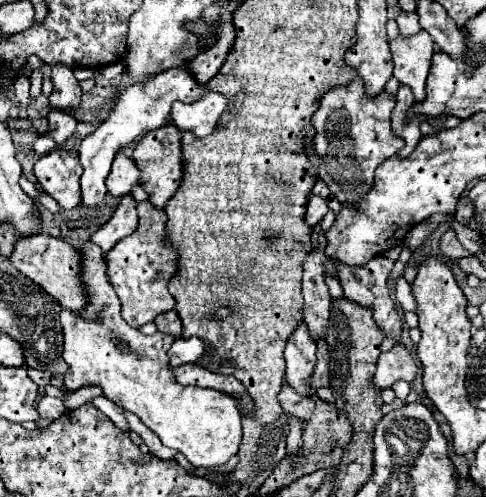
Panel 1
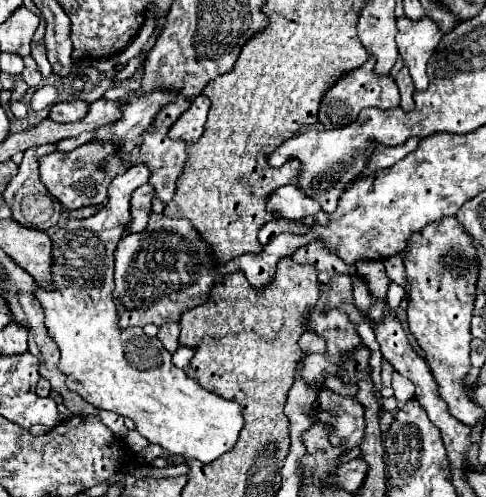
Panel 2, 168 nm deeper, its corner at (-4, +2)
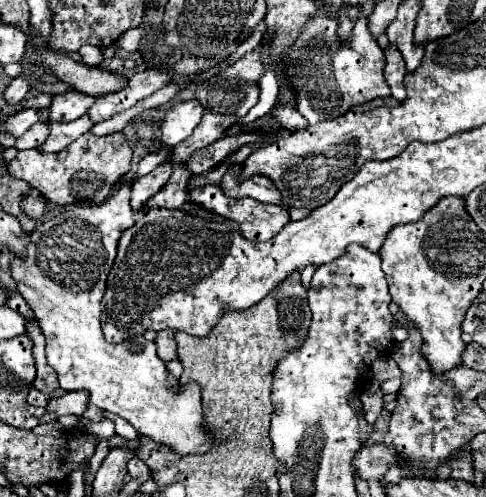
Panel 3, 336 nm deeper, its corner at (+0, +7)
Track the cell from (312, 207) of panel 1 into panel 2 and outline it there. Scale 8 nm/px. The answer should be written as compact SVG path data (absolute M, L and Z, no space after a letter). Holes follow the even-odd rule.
M296 184L282 186L276 194L270 196L268 202L270 212L278 212L288 220L304 220L306 216L314 216L322 210L322 206L308 198Z

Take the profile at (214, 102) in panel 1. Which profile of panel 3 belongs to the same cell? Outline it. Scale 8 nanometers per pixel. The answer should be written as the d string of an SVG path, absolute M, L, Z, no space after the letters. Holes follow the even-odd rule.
M196 99L176 103L174 107L170 107L160 121L162 143L168 147L174 147L174 145L182 143L184 139L188 139L192 135L194 127L200 123L202 115L204 115L204 109L200 107L200 103Z

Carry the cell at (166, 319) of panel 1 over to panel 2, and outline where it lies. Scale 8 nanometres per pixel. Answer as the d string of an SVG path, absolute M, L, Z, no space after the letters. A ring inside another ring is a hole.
M168 322L168 324L164 324L164 326L160 328L158 338L160 338L162 344L168 348L168 352L176 352L176 348L180 346L178 334L180 334L180 326L178 326L176 322L172 322L172 324Z

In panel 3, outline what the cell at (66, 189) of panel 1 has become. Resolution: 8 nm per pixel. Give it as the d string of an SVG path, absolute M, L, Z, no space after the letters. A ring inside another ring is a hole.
M86 133L66 149L58 153L40 153L38 149L18 151L18 155L6 165L14 179L26 181L30 187L38 189L48 201L56 205L80 205L80 203L104 203L114 185L130 171L132 149L124 133L114 133L108 137L96 137Z

